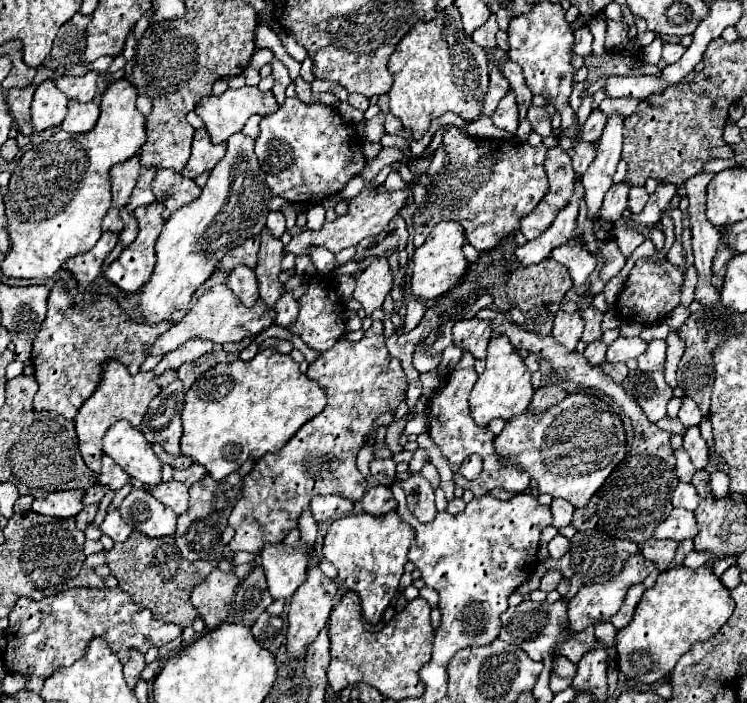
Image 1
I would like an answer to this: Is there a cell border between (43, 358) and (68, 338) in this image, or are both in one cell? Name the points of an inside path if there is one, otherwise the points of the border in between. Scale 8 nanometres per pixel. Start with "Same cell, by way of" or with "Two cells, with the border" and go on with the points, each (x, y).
Same cell, by way of (51, 349)

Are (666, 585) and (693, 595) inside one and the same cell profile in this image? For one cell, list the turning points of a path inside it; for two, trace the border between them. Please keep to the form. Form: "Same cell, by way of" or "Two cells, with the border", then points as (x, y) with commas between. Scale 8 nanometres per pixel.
Same cell, by way of (678, 597)

